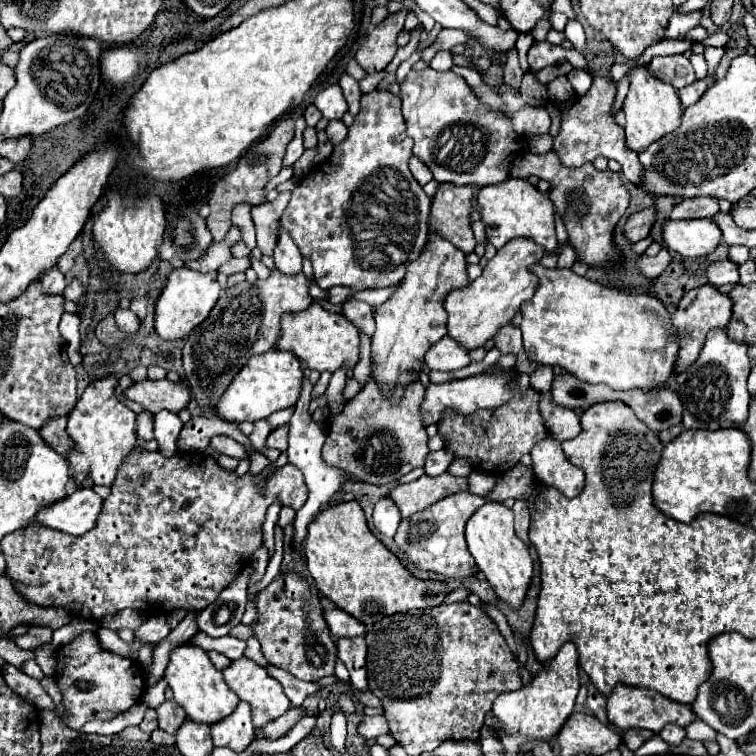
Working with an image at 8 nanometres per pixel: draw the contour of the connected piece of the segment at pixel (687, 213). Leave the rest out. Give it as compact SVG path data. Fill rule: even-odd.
M695 197L695 199L683 199L677 203L671 211L671 219L701 219L711 217L719 211L719 199L717 197Z

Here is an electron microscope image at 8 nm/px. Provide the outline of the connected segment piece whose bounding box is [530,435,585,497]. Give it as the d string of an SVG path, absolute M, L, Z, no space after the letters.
M548 435L533 446L530 454L532 469L543 485L553 485L567 497L581 493L585 475L566 458L560 442Z

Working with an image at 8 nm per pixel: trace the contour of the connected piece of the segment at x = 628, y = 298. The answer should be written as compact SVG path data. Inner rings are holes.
M537 263L531 271L539 277L539 287L535 295L521 305L523 347L531 361L537 365L559 365L581 381L605 383L611 389L621 391L651 391L663 387L667 379L673 377L679 357L679 331L675 329L667 307L657 297L605 287L575 275L571 269L545 269Z

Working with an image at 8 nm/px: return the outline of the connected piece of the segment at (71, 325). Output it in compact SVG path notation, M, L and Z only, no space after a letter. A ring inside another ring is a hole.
M65 313L61 317L61 323L59 323L59 331L61 335L67 339L68 348L67 355L72 365L75 363L81 363L83 357L79 353L79 347L81 343L81 337L79 337L79 317L75 313Z

